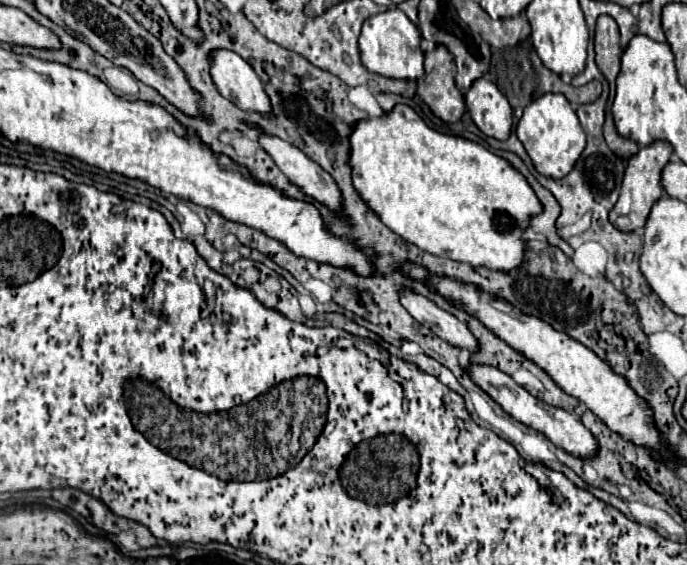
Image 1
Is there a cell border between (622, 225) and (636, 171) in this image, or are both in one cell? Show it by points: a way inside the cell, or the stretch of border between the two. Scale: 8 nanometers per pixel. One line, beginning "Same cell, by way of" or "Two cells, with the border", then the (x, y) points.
Same cell, by way of (634, 225)

